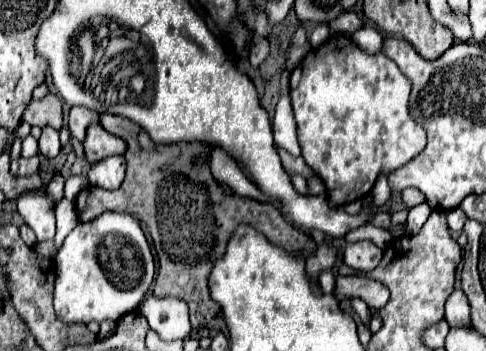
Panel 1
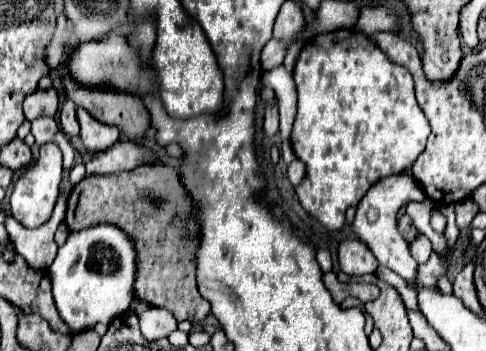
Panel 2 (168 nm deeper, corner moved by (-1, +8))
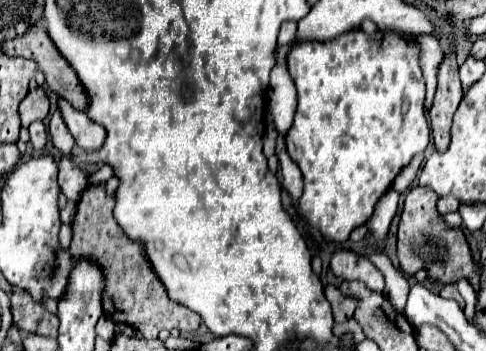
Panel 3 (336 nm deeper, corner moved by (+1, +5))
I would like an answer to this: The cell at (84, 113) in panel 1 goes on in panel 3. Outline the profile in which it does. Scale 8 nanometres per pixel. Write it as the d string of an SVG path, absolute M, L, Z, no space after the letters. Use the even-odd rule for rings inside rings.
M56 111L50 119L50 125L48 125L48 131L50 131L50 137L52 137L52 143L56 149L60 149L62 153L70 153L72 147L74 147L74 137L70 135L60 111Z

